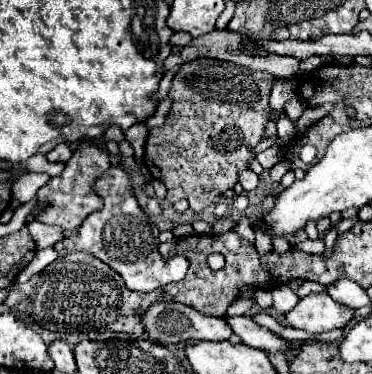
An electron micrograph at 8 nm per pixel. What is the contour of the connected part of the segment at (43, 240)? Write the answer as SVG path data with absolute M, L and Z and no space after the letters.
M30 222L28 230L30 230L30 236L36 242L38 250L52 248L56 242L60 242L64 238L64 230L60 230L58 226L42 224L42 222Z

